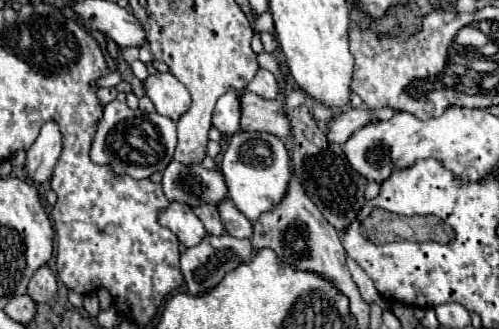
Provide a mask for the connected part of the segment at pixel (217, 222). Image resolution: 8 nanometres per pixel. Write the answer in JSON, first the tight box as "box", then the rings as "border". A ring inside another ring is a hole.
{"box":[194,206,226,236],"border":[[[202,206],[202,208],[196,208],[194,212],[204,222],[204,228],[206,228],[208,234],[212,234],[212,236],[226,234],[224,222],[222,222],[222,218],[218,214],[218,208],[214,208],[214,206]]]}

